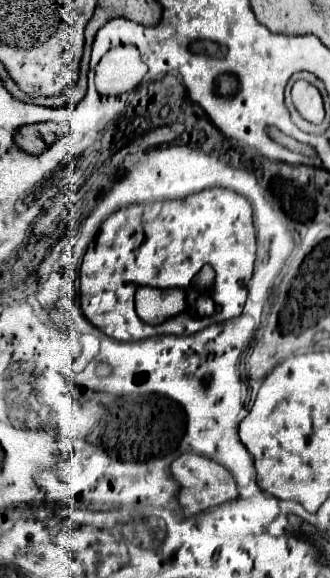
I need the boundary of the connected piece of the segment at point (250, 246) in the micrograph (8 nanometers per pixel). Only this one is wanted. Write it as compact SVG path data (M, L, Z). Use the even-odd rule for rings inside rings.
M208 188L208 190L202 190L198 194L192 194L190 198L182 198L182 200L170 200L170 202L154 202L154 204L136 204L136 206L128 206L128 208L120 208L118 212L114 212L100 228L98 236L90 242L86 254L84 254L84 260L82 260L82 266L80 266L80 300L82 300L82 312L84 316L98 328L102 330L106 336L114 338L114 340L144 340L144 338L150 338L150 336L160 336L160 334L194 334L210 324L216 324L216 322L224 322L224 320L230 320L230 318L236 318L242 314L242 308L244 308L244 302L246 302L246 284L250 282L252 278L252 266L254 266L254 256L256 256L256 240L254 240L254 226L252 226L252 208L250 208L250 202L246 198L242 198L240 194L232 192L232 190L224 190L224 188ZM202 266L212 266L212 270L216 272L216 288L214 288L214 294L212 298L200 298L200 304L194 304L198 302L196 296L190 300L188 298L188 308L186 312L180 312L180 316L174 316L174 318L168 318L168 322L162 322L160 326L148 326L144 324L138 316L136 316L136 310L134 310L134 294L136 294L136 288L140 286L156 286L156 288L188 288L192 278L202 270Z

